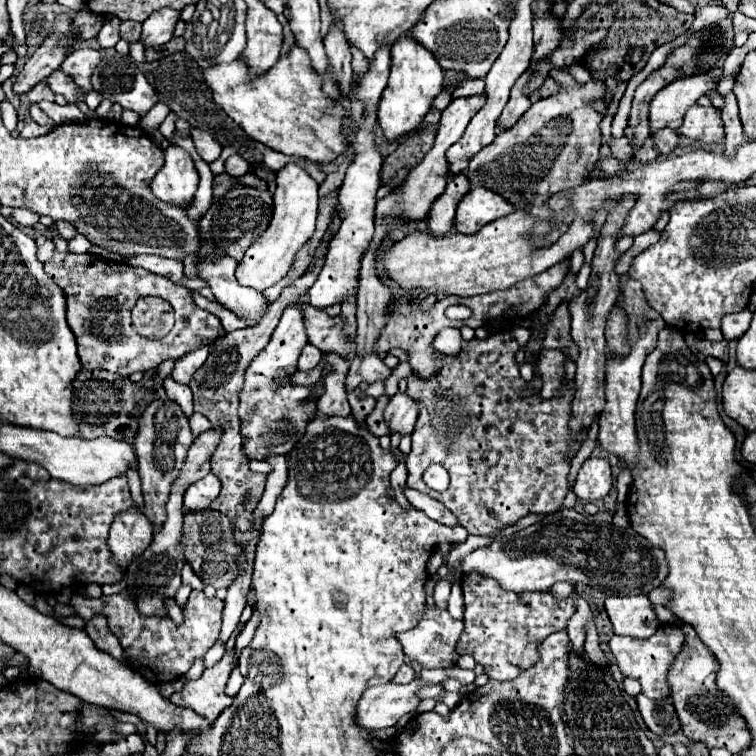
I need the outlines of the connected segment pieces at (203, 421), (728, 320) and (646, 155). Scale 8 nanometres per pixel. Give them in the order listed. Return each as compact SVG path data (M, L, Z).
M193 413L191 419L189 419L189 424L193 437L197 437L199 433L203 433L203 431L207 431L211 427L211 423L209 423L207 417L201 415L201 413Z
M743 309L739 313L731 313L731 315L725 315L721 319L721 331L723 331L723 337L725 339L739 339L747 329L749 329L749 323L751 323L751 317L753 313L749 309Z
M647 137L647 139L645 139L645 143L635 151L635 159L643 161L643 163L653 161L653 159L657 159L657 157L659 157L659 153L657 153L657 149L655 149L655 145L653 145L653 139L651 139L651 137Z

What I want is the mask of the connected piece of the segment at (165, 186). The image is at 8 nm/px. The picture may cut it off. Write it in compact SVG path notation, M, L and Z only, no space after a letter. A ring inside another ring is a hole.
M177 145L167 147L165 165L151 183L153 195L157 195L165 203L187 207L195 197L197 185L199 185L199 173L193 165L191 155Z

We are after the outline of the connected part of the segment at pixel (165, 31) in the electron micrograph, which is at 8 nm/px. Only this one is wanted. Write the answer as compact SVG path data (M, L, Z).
M157 9L143 21L141 41L145 47L157 47L167 43L173 37L175 25L179 21L179 11L175 9Z

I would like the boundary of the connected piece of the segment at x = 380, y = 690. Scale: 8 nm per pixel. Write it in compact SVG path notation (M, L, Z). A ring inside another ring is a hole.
M411 681L409 685L383 683L369 687L357 703L357 713L355 713L357 725L365 731L393 727L399 721L399 717L415 711L419 703L419 697L415 693L423 685L427 683Z

